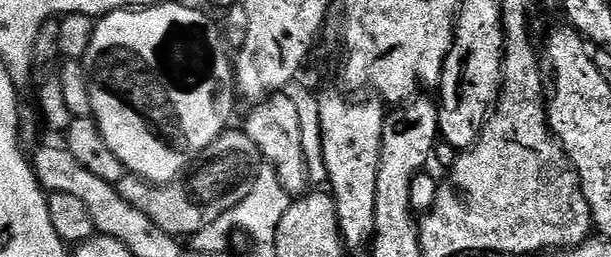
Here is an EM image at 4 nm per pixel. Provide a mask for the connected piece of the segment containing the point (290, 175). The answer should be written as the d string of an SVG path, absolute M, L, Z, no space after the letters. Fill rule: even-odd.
M276 94L258 101L247 116L245 131L253 138L260 157L275 170L281 186L290 194L303 194L308 191L309 177L307 163L301 146L301 118L297 118L297 106L285 94Z

